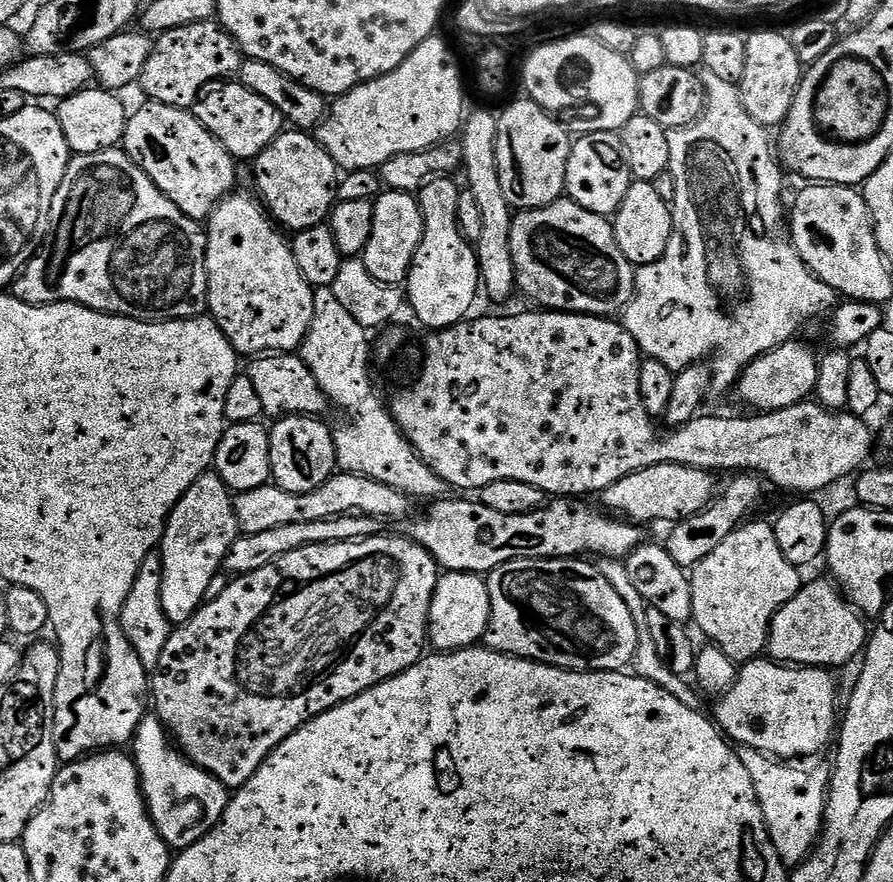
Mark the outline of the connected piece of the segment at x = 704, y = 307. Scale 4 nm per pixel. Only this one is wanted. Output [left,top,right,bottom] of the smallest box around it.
[622,74,838,392]

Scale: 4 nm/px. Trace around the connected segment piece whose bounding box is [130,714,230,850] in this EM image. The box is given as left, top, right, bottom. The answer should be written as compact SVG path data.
M155 714L145 715L140 721L136 735L130 741L130 752L140 772L140 789L144 791L144 800L152 816L158 834L168 843L169 849L183 850L194 846L210 829L220 821L230 799L230 789L218 778L192 763L179 747L170 739L170 733Z

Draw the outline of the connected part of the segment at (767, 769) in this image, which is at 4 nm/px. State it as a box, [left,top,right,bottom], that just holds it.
[739,748,830,866]

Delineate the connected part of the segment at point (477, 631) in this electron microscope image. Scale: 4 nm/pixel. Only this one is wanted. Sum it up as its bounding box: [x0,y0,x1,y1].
[428,572,490,653]

